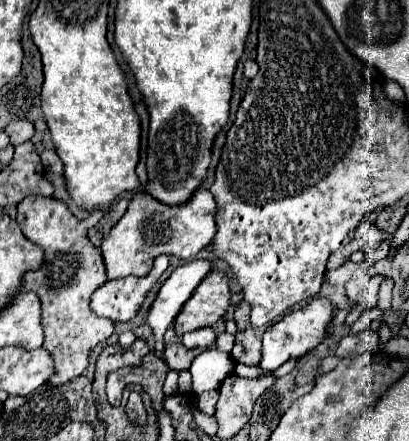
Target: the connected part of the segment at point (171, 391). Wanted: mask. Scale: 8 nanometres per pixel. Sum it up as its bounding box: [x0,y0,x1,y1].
[163,369,178,396]

